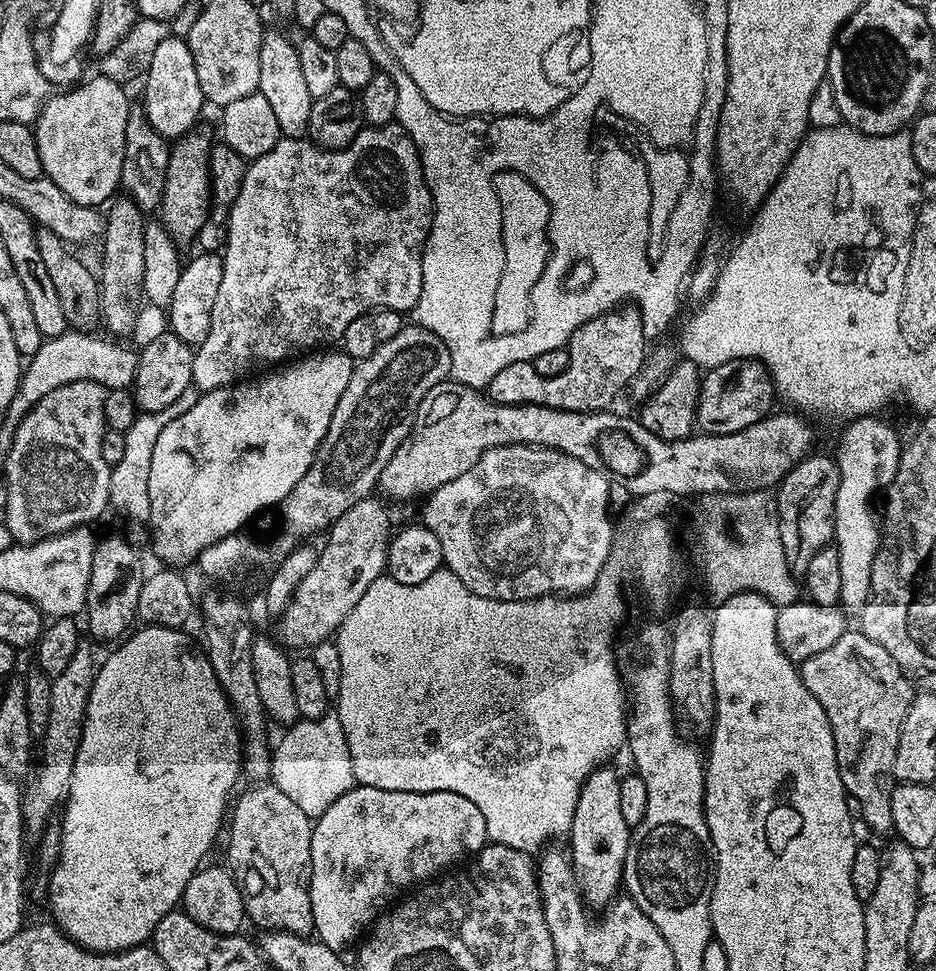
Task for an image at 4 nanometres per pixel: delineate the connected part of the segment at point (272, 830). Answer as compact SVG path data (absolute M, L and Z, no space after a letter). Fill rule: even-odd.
M256 782L248 787L252 788L241 791L230 808L232 833L228 836L226 867L240 887L251 923L253 920L260 930L308 936L313 931L308 893L313 817L302 814L302 809L273 782Z

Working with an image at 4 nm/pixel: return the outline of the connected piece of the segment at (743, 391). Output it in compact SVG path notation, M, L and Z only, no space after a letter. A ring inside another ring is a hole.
M721 360L703 373L696 424L708 434L734 434L769 415L775 396L772 376L759 360Z

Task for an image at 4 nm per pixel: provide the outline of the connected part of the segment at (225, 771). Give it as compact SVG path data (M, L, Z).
M157 624L140 626L140 629L138 628L139 627L137 627L135 631L123 641L123 643L116 646L121 646L121 648L114 649L113 652L105 658L104 665L101 663L99 667L95 669L93 689L90 690L88 709L85 712L84 733L81 735L81 742L78 746L77 758L74 762L73 776L70 778L66 803L62 808L62 810L64 809L64 825L59 825L58 828L60 834L60 854L54 867L51 869L51 872L53 871L52 885L48 888L48 896L52 899L52 912L56 915L54 920L60 931L66 933L75 944L81 944L83 948L88 948L91 952L121 952L127 948L139 948L147 945L149 941L151 941L152 932L158 926L158 922L162 922L162 918L166 918L166 914L177 911L178 905L184 899L186 882L190 882L192 875L194 875L194 873L205 863L204 855L211 850L212 843L215 842L216 835L220 832L220 827L222 827L223 824L225 827L226 813L230 808L230 797L237 791L236 783L238 783L239 780L242 780L242 729L240 727L240 722L236 719L236 712L232 709L232 703L226 698L226 694L222 690L222 686L214 674L214 666L210 666L208 657L202 651L201 645L197 643L197 641L196 645L195 642L187 636L187 631L179 628L163 628Z

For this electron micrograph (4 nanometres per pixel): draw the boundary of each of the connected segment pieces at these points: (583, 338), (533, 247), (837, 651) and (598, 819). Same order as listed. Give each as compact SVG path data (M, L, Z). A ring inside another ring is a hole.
M613 310L595 316L590 322L578 326L572 332L572 337L566 345L568 349L568 365L562 374L557 376L543 376L538 374L528 364L511 364L506 366L494 378L490 378L486 389L489 400L496 404L514 406L515 404L533 404L534 406L546 406L554 410L570 410L571 412L603 412L611 409L620 391L631 385L633 378L640 373L640 368L646 359L646 333L641 326L637 313L620 312Z
M502 174L496 180L502 196L504 206L504 228L506 228L506 242L508 242L508 270L504 272L504 278L500 282L498 290L498 305L504 306L508 300L520 300L516 313L503 313L502 322L494 321L494 330L488 332L490 338L497 340L499 336L515 334L529 327L528 319L532 316L532 307L536 308L538 301L533 297L536 286L544 278L554 254L552 248L556 242L550 242L548 238L548 224L542 232L542 226L546 222L546 206L542 198L536 194L536 190L524 182L522 178L514 174Z
M849 630L830 646L830 650L822 650L822 654L814 654L814 658L803 661L799 665L800 677L804 680L806 690L818 698L822 710L826 710L826 718L830 722L830 730L834 734L834 746L838 766L842 774L844 788L853 801L860 803L860 812L864 820L876 832L892 832L890 818L890 798L894 787L892 763L898 746L898 734L902 722L912 705L914 685L904 677L904 671L878 646L878 642L870 642L866 634L859 630Z
M597 766L588 775L578 794L578 806L574 810L574 822L570 833L570 859L572 870L576 873L576 887L588 906L611 904L617 899L622 888L630 829L622 818L622 809L618 807L620 782L621 777L616 776L612 766Z

